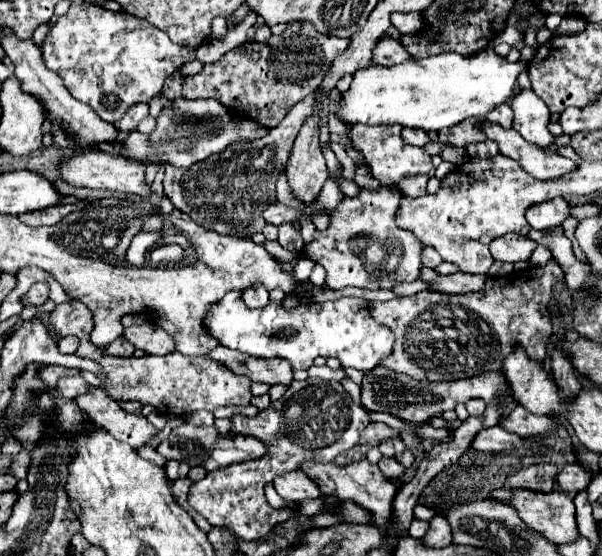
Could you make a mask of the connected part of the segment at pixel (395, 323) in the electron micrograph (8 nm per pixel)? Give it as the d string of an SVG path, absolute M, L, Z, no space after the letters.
M552 258L546 266L536 266L532 272L512 272L508 276L488 276L486 286L480 292L462 296L418 292L408 298L392 298L388 302L370 302L372 318L386 326L394 334L392 354L382 358L382 366L410 374L418 380L456 380L484 372L502 372L502 364L516 346L522 346L530 360L544 362L548 354L548 342L552 342L554 328L550 322L548 304L552 300L552 288L564 278L564 270Z

